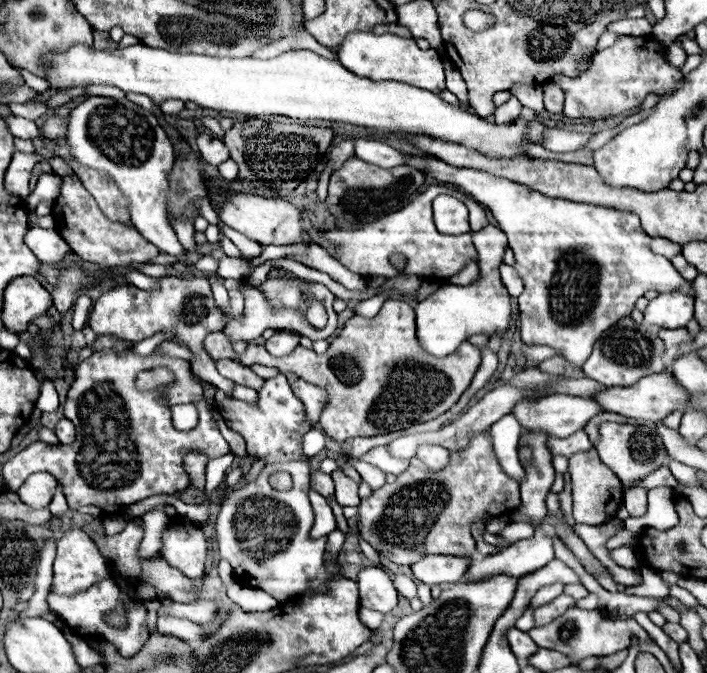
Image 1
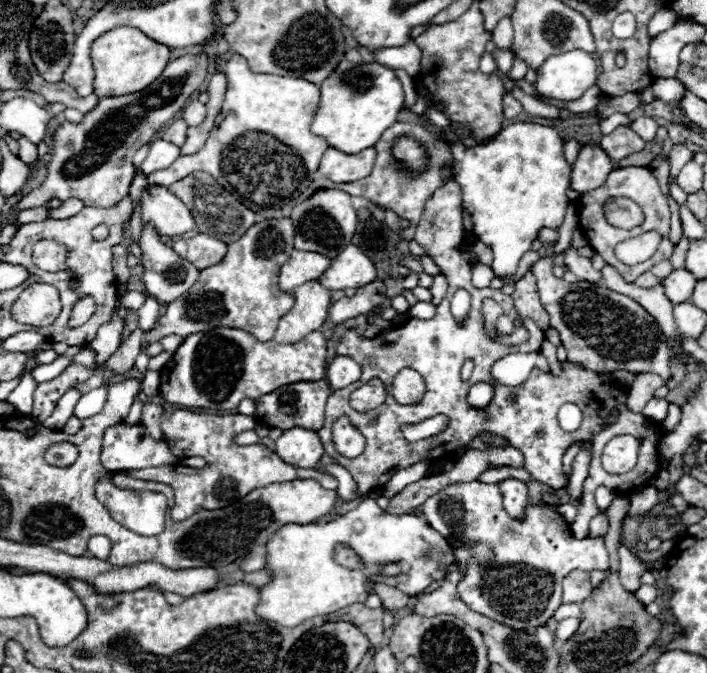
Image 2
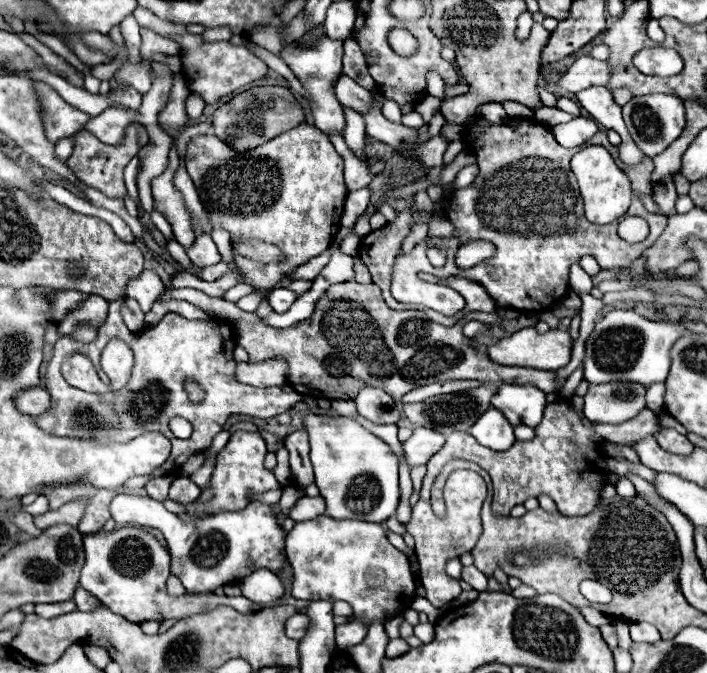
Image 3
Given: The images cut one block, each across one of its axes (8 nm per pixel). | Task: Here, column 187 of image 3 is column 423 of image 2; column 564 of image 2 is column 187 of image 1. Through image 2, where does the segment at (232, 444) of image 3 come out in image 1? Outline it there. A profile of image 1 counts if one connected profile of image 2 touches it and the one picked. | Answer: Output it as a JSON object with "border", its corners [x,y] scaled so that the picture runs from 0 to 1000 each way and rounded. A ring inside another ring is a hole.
{"border":[[[255,767],[243,770],[229,793],[229,829],[240,841],[263,850],[266,859],[286,859],[291,820],[286,788]]]}

